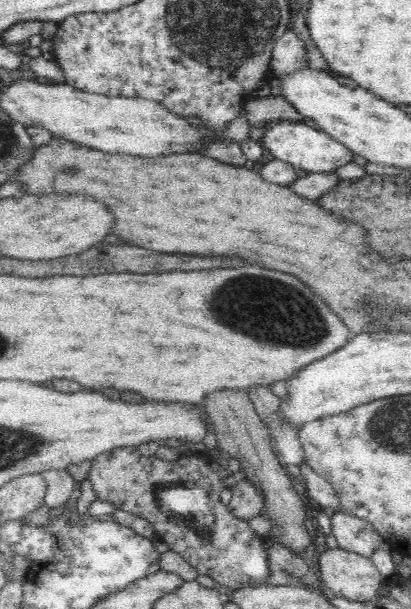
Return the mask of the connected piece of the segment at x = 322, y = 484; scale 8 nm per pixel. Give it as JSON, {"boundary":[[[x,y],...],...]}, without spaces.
{"boundary":[[[301,461],[298,467],[305,481],[307,495],[311,497],[315,505],[326,511],[339,509],[339,498],[335,496],[333,486],[323,476],[315,473],[315,470],[306,461]]]}

